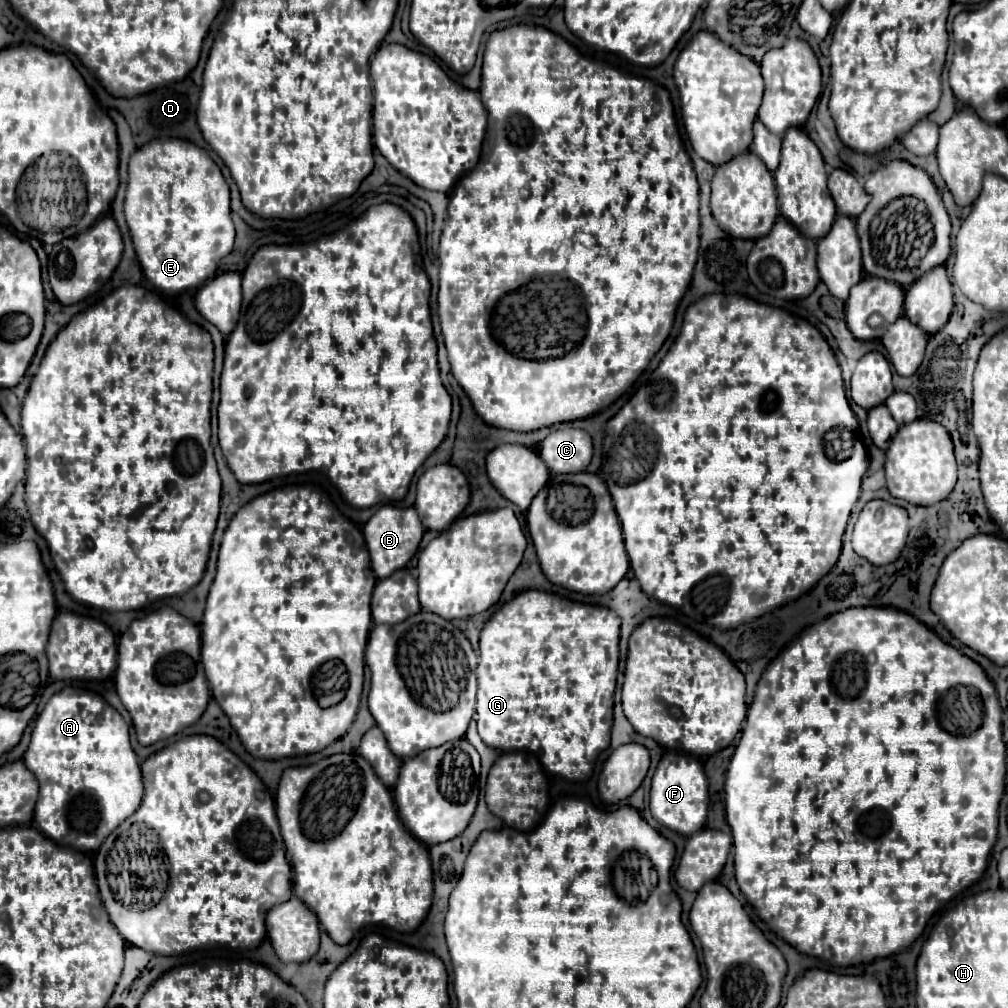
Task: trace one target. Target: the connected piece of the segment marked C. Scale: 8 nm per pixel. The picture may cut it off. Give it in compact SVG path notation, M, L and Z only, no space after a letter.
M565 428L551 432L539 450L547 468L555 474L569 474L569 472L583 472L593 454L591 436L585 430Z

